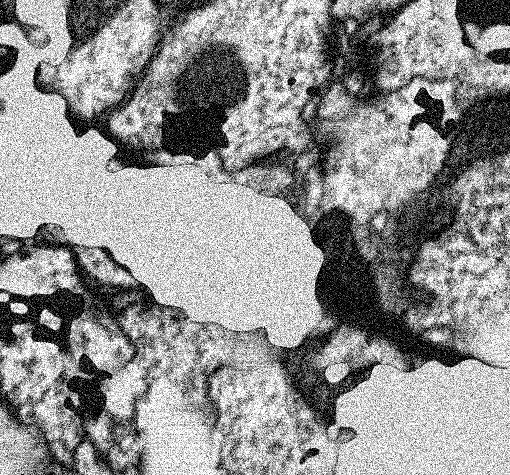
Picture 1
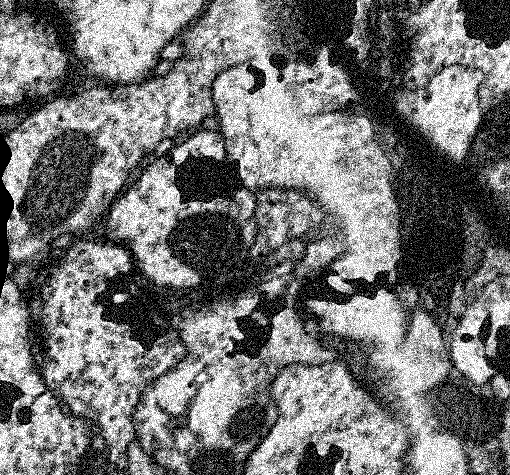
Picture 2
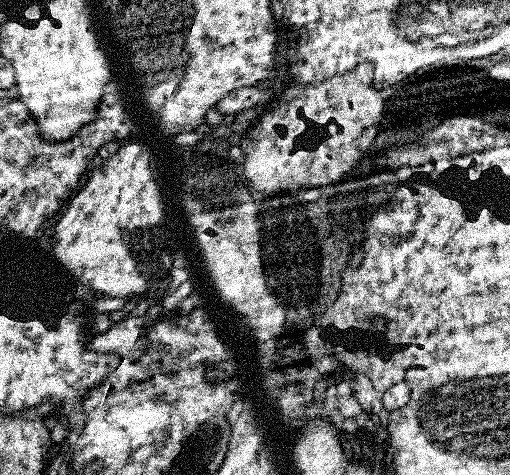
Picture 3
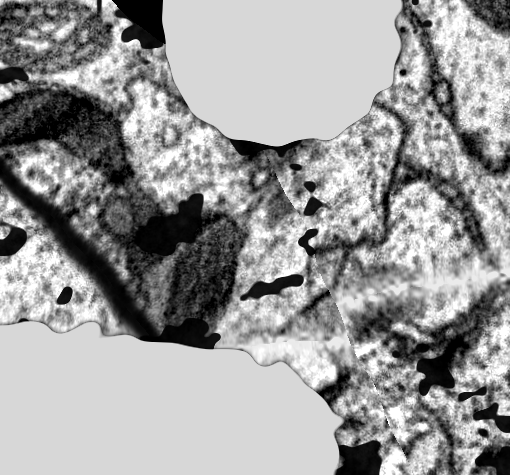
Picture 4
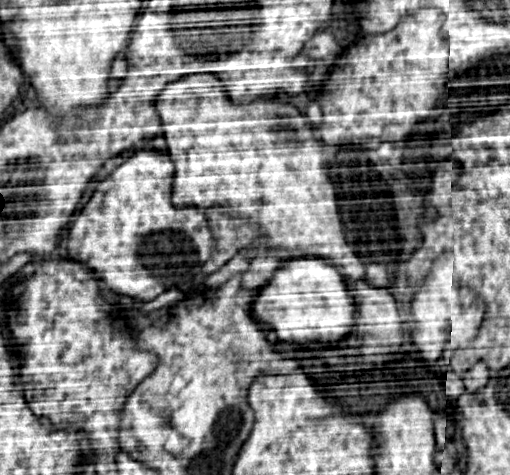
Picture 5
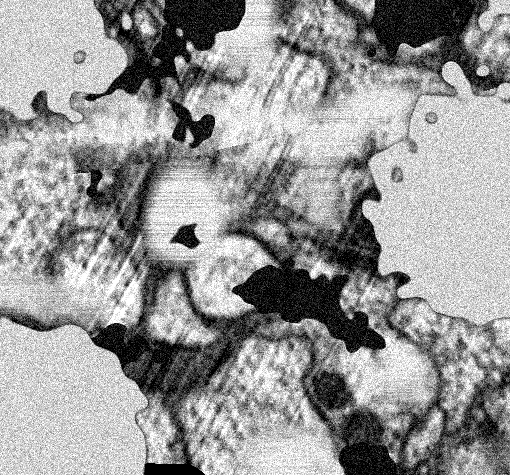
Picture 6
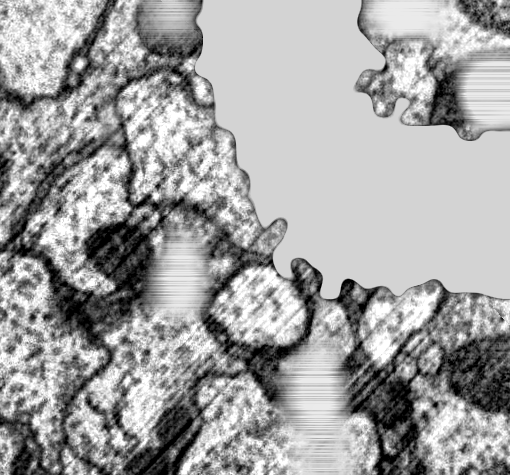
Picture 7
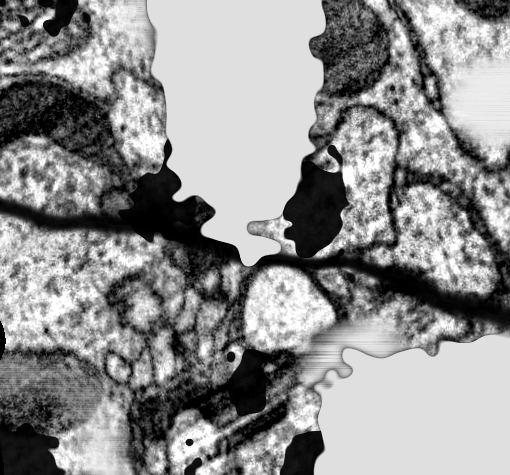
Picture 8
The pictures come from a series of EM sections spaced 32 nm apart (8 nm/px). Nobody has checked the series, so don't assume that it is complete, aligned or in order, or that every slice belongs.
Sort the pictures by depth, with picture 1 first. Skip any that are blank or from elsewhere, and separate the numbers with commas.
1, 6, 2, 7, 5, 4, 8, 3

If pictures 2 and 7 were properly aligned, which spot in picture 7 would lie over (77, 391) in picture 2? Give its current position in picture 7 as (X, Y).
(5, 398)

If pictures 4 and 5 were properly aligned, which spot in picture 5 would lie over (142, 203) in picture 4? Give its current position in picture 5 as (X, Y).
(423, 129)

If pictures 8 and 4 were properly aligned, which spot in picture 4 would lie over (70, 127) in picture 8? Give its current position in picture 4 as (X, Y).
(83, 134)

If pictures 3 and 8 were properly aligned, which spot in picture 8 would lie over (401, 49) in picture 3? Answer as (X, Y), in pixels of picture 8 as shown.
(86, 59)

